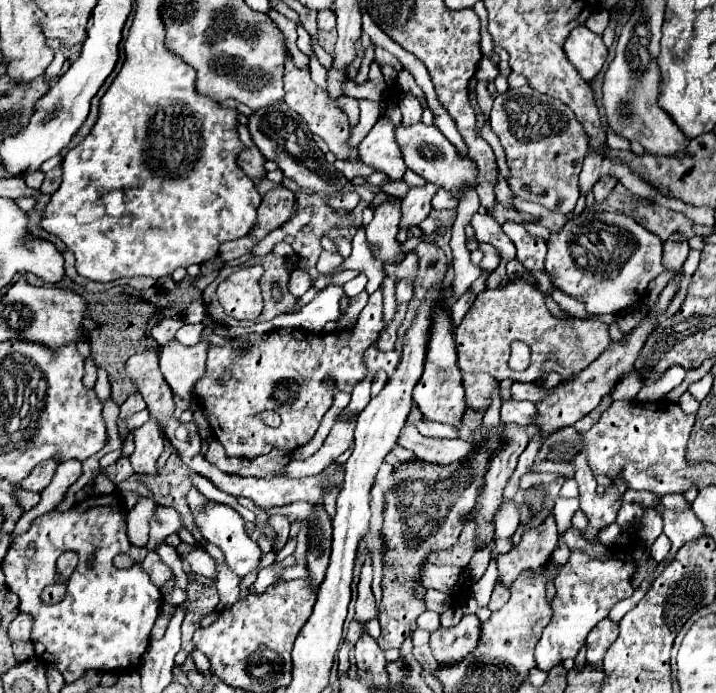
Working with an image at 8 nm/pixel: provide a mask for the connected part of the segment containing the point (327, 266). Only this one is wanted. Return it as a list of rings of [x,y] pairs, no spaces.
[[[322,251],[316,269],[318,269],[320,273],[334,273],[342,263],[344,263],[344,257],[340,257],[340,255],[336,255],[336,253]]]

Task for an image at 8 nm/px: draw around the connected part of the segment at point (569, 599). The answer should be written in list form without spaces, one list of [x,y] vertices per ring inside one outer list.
[[[630,543],[628,547],[614,547],[612,559],[608,561],[592,559],[580,551],[570,553],[568,563],[554,579],[556,585],[556,595],[552,599],[554,617],[536,645],[536,663],[542,671],[550,671],[564,659],[576,657],[578,651],[584,647],[592,627],[600,623],[618,601],[634,593],[634,587],[630,585],[634,573],[634,561],[630,553],[634,547],[638,547],[638,543]]]

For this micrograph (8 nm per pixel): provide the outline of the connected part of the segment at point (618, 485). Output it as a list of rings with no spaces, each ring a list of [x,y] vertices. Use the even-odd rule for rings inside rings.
[[[584,451],[580,455],[576,455],[574,465],[576,465],[574,479],[580,485],[580,509],[586,513],[588,523],[590,523],[586,539],[596,541],[596,533],[602,527],[614,523],[614,519],[616,519],[616,511],[620,509],[618,497],[620,497],[620,493],[624,493],[624,483],[614,481],[614,489],[606,489],[606,493],[602,497],[598,497],[596,495],[596,479],[586,465]]]

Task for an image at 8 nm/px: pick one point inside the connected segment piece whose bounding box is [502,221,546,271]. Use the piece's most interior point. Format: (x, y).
(531, 252)

